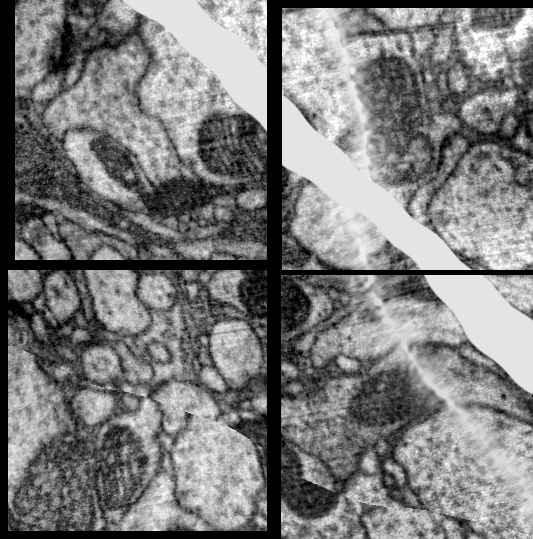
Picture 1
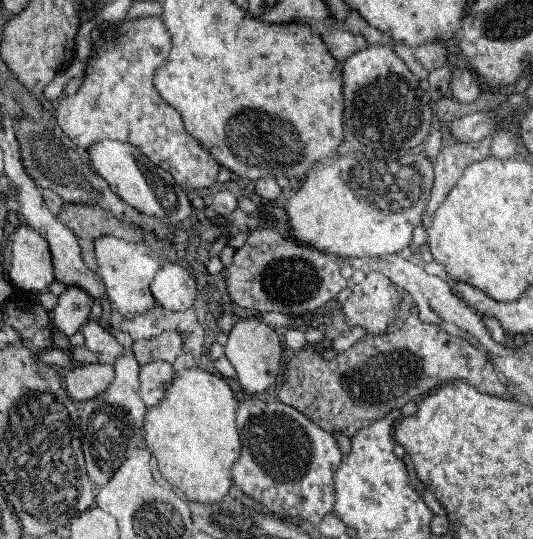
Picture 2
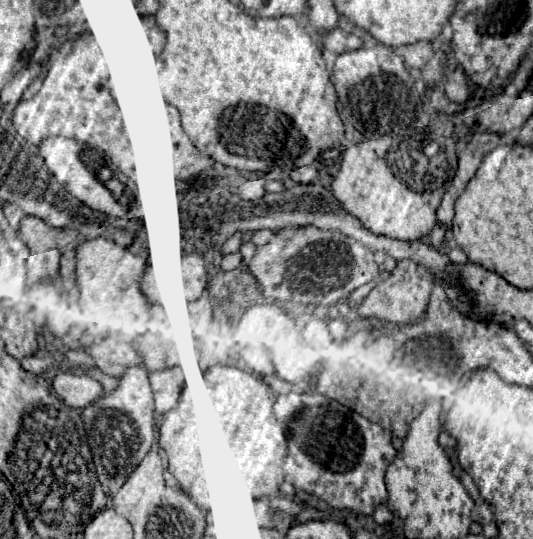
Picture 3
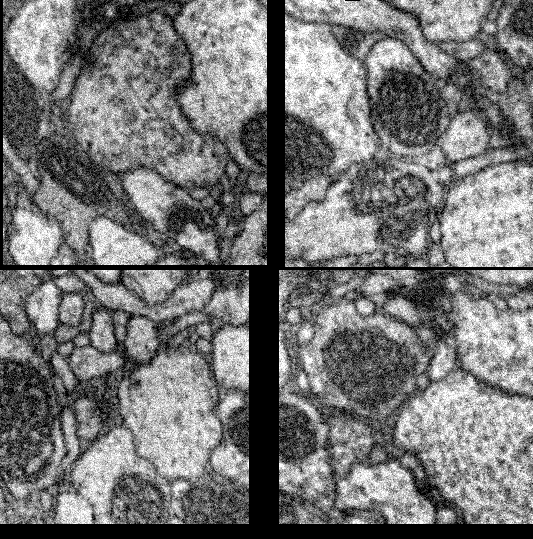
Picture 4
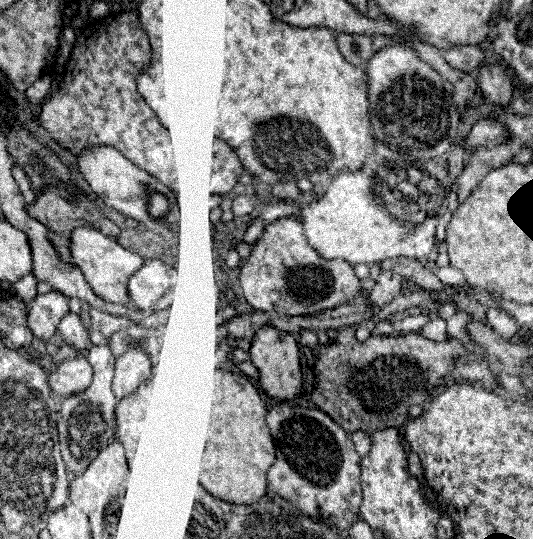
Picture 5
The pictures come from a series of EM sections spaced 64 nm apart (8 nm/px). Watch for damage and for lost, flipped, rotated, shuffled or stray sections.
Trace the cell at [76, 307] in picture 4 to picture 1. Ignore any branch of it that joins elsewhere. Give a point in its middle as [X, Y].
[101, 364]

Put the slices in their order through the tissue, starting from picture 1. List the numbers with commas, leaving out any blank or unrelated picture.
1, 3, 2, 5, 4

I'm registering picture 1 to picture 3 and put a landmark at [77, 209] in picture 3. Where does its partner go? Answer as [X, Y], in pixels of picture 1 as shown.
[105, 212]

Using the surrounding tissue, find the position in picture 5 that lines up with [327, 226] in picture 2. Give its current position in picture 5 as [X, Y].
[352, 229]

